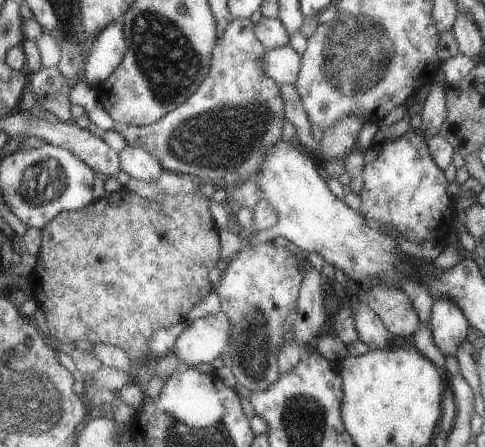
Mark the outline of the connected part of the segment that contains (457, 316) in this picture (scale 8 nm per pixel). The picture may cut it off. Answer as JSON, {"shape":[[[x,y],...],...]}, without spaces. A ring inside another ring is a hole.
{"shape":[[[448,297],[433,299],[427,321],[432,341],[436,349],[444,356],[454,356],[458,346],[464,341],[469,323],[465,315]]]}

